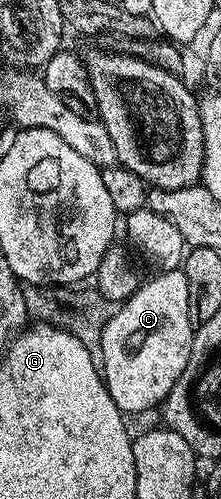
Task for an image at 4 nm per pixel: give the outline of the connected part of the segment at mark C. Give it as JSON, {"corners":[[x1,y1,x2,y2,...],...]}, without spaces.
{"corners":[[182,268,162,270,151,281,142,282,133,296,122,302,112,319,102,329,100,349,102,351,101,371,110,397,124,414,141,413,166,400,169,391,188,365,192,354,192,339,195,325,188,305,188,280]]}

